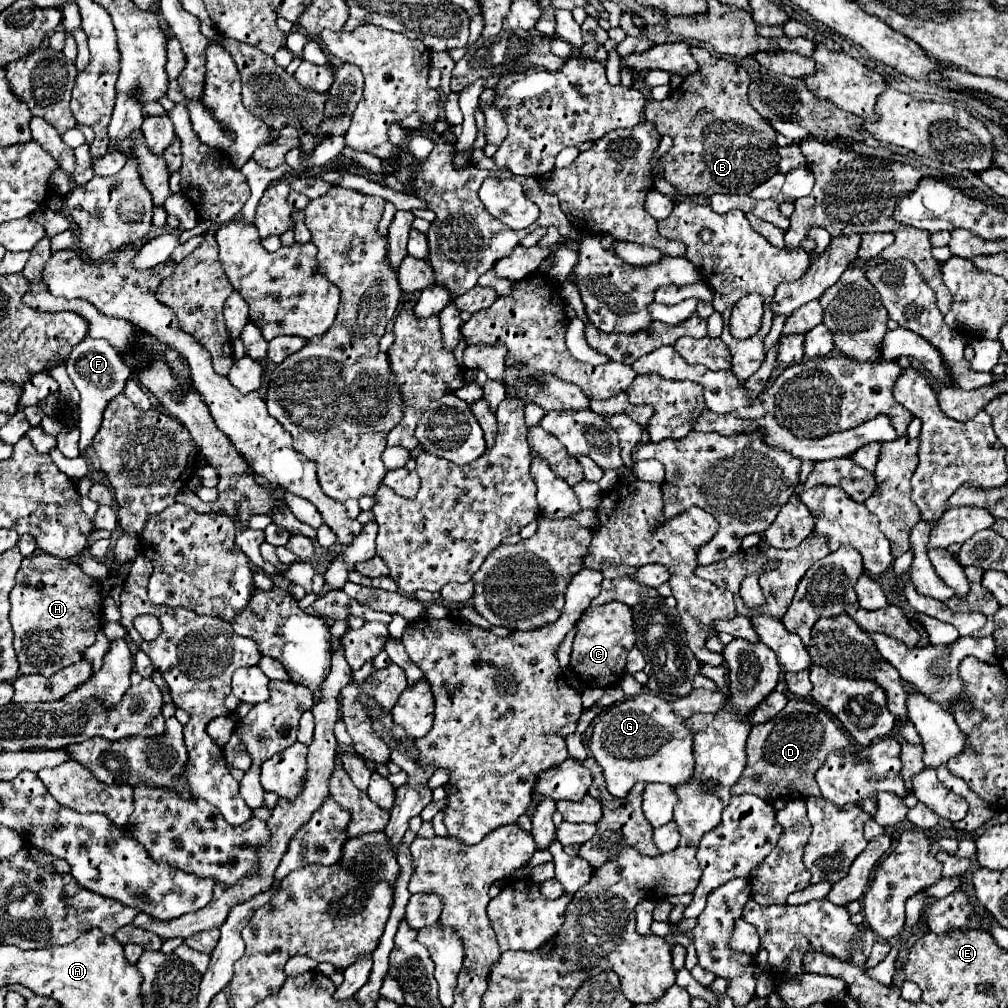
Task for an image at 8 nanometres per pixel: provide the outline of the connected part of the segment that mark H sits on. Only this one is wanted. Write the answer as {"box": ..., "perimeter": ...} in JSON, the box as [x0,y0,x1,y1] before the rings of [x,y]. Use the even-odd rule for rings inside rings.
{"box":[11,551,101,677],"perimeter":[[[35,551],[33,557],[25,557],[17,571],[17,585],[11,591],[11,625],[21,675],[39,673],[43,677],[51,677],[55,671],[77,663],[85,649],[95,643],[101,617],[101,583],[85,575],[77,559],[57,559],[47,551]]]}

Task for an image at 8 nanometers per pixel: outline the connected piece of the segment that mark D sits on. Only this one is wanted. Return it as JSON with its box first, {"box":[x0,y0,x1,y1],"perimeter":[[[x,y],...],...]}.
{"box":[731,699,855,801],"perimeter":[[[789,699],[785,709],[777,713],[769,723],[753,725],[745,753],[747,765],[739,781],[733,785],[731,795],[751,793],[765,801],[789,797],[819,797],[819,787],[815,781],[815,771],[825,763],[827,755],[833,751],[855,753],[855,745],[839,729],[839,725],[817,705],[805,703],[801,699]]]}

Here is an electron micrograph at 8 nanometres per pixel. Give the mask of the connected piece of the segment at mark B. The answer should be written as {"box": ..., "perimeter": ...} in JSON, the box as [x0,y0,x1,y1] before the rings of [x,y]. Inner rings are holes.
{"box":[645,45,777,195],"perimeter":[[[691,45],[689,51],[697,59],[699,71],[687,77],[681,83],[681,87],[673,89],[667,99],[649,101],[645,105],[645,117],[657,125],[657,131],[661,135],[669,135],[673,139],[673,147],[661,159],[663,177],[669,179],[669,183],[673,183],[685,195],[693,195],[697,191],[701,191],[703,195],[713,193],[747,195],[755,185],[763,183],[765,179],[777,173],[775,129],[757,111],[753,111],[753,107],[749,107],[747,101],[749,75],[741,65],[729,59],[713,57],[707,53],[705,47]]]}

